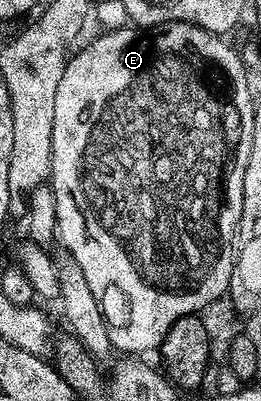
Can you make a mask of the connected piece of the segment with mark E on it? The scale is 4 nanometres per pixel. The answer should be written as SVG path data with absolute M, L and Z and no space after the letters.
M178 20L148 30L126 26L114 32L105 32L94 44L68 57L63 76L59 78L59 90L55 90L51 183L57 215L56 239L61 240L73 255L70 256L72 261L83 270L91 293L101 308L112 347L121 354L145 354L141 352L160 349L163 338L179 317L200 313L212 300L226 295L229 290L234 253L229 250L225 252L225 236L229 238L234 235L240 210L237 209L237 196L221 196L221 180L225 180L225 168L229 168L229 156L233 156L233 136L237 136L237 132L233 132L233 108L229 108L229 100L225 100L225 88L229 88L225 72L229 72L229 68L237 72L237 64L243 56L225 40L228 39L216 32Z

